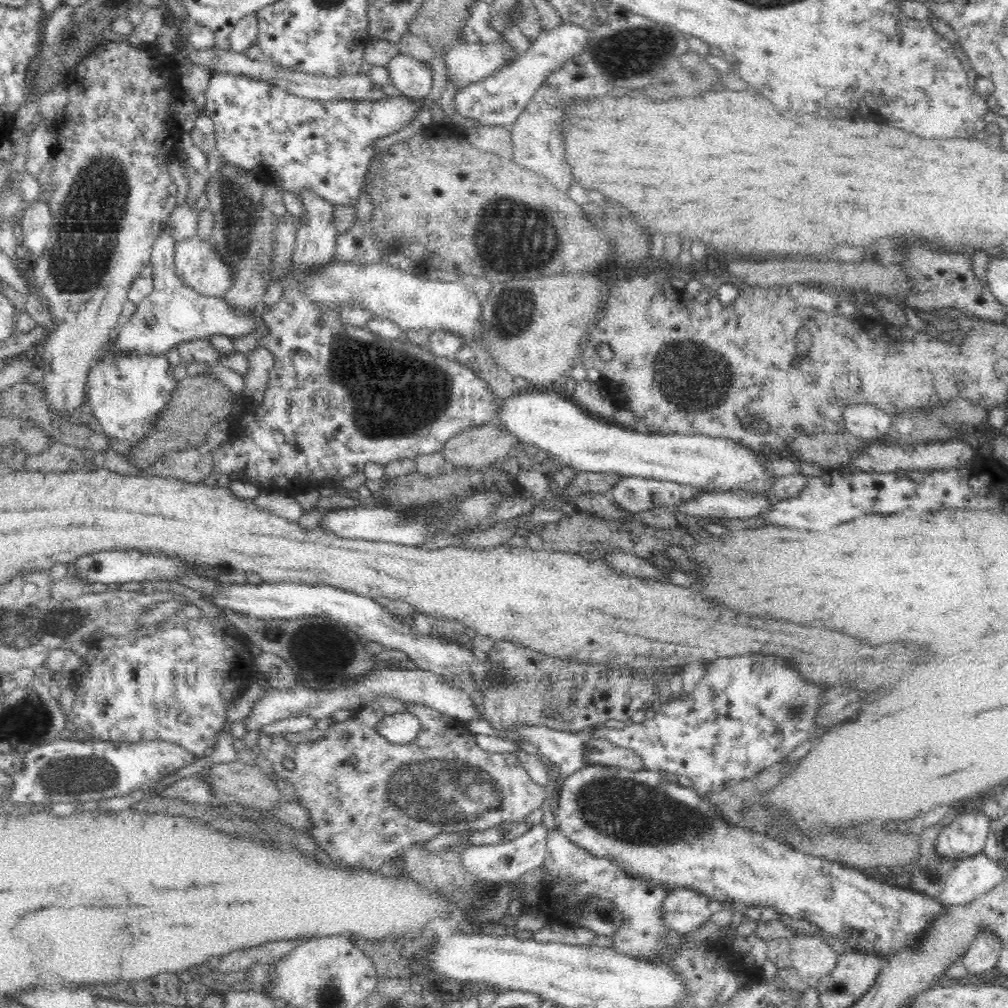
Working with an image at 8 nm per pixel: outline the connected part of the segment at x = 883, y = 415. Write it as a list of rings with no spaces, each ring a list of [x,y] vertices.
[[[866,404],[848,406],[843,413],[847,433],[864,441],[884,437],[892,427],[894,416]]]

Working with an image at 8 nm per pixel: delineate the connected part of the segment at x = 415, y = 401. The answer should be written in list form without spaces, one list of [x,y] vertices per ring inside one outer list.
[[[304,190],[302,194],[298,194],[296,199],[300,202],[304,213],[300,216],[300,224],[295,225],[296,238],[295,249],[293,250],[293,259],[290,265],[293,280],[299,280],[297,283],[290,283],[284,290],[279,298],[279,301],[267,308],[262,316],[262,322],[268,330],[267,334],[264,334],[262,338],[257,340],[257,346],[263,346],[267,348],[274,357],[274,366],[269,372],[269,379],[266,390],[264,391],[263,400],[260,400],[260,408],[252,408],[252,416],[256,420],[256,428],[252,428],[252,432],[248,432],[248,436],[244,436],[244,440],[238,440],[236,436],[232,438],[232,444],[226,448],[226,444],[222,444],[216,451],[213,451],[214,468],[213,471],[218,473],[219,476],[234,476],[236,480],[257,486],[258,488],[280,488],[282,492],[292,492],[296,488],[305,488],[309,484],[316,484],[320,480],[336,480],[342,481],[344,478],[362,475],[365,467],[369,463],[375,463],[386,466],[388,463],[401,461],[404,458],[414,459],[418,454],[432,454],[433,452],[441,452],[446,446],[448,440],[452,440],[454,436],[458,436],[460,432],[478,425],[485,425],[486,423],[493,423],[496,420],[496,414],[498,414],[498,408],[502,404],[502,400],[494,395],[494,392],[484,383],[484,381],[478,377],[478,371],[475,367],[468,368],[463,364],[452,358],[446,360],[446,358],[440,358],[440,356],[434,356],[432,352],[428,350],[422,350],[414,344],[404,344],[400,340],[384,340],[381,336],[378,336],[376,331],[370,327],[353,327],[352,325],[342,321],[340,319],[340,308],[343,305],[334,309],[326,309],[322,303],[316,304],[314,301],[308,299],[308,295],[304,295],[302,291],[302,280],[308,278],[310,274],[314,274],[320,266],[324,264],[330,264],[335,258],[336,254],[336,227],[334,226],[334,206],[328,203],[323,198],[320,198],[317,194],[314,194],[311,190]]]

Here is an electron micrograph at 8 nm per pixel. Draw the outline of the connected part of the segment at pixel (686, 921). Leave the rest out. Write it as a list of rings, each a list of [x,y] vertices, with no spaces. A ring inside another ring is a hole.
[[[676,888],[665,897],[662,921],[668,929],[684,935],[706,923],[722,908],[723,903],[692,888]]]

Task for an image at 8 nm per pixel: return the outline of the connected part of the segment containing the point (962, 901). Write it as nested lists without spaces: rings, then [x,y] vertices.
[[[982,853],[955,862],[940,894],[945,906],[966,905],[1005,880],[1007,870]]]

